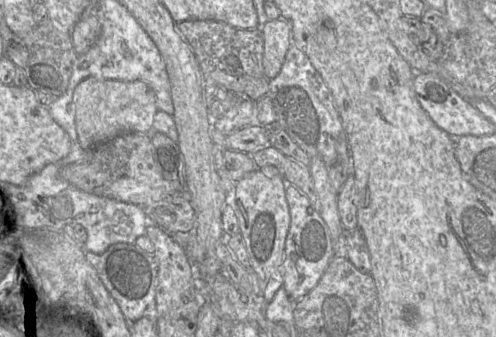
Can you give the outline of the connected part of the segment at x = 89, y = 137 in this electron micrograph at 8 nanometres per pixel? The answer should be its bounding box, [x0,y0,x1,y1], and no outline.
[73,77,158,149]

